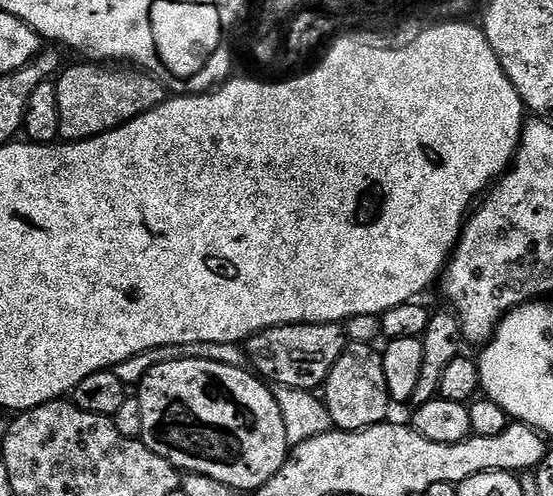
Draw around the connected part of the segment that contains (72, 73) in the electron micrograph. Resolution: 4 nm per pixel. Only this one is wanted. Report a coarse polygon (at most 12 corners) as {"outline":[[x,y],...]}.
{"outline":[[87,61],[55,83],[59,139],[124,127],[169,98],[138,69]]}

